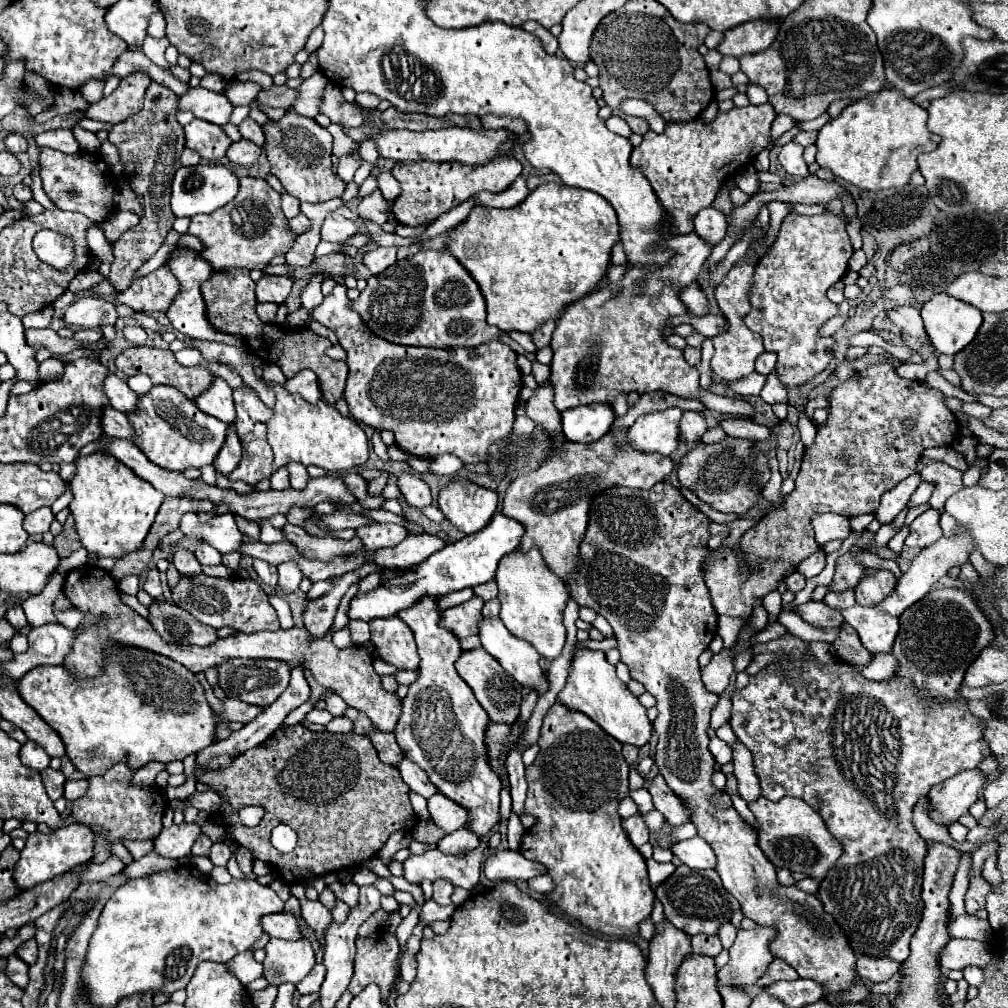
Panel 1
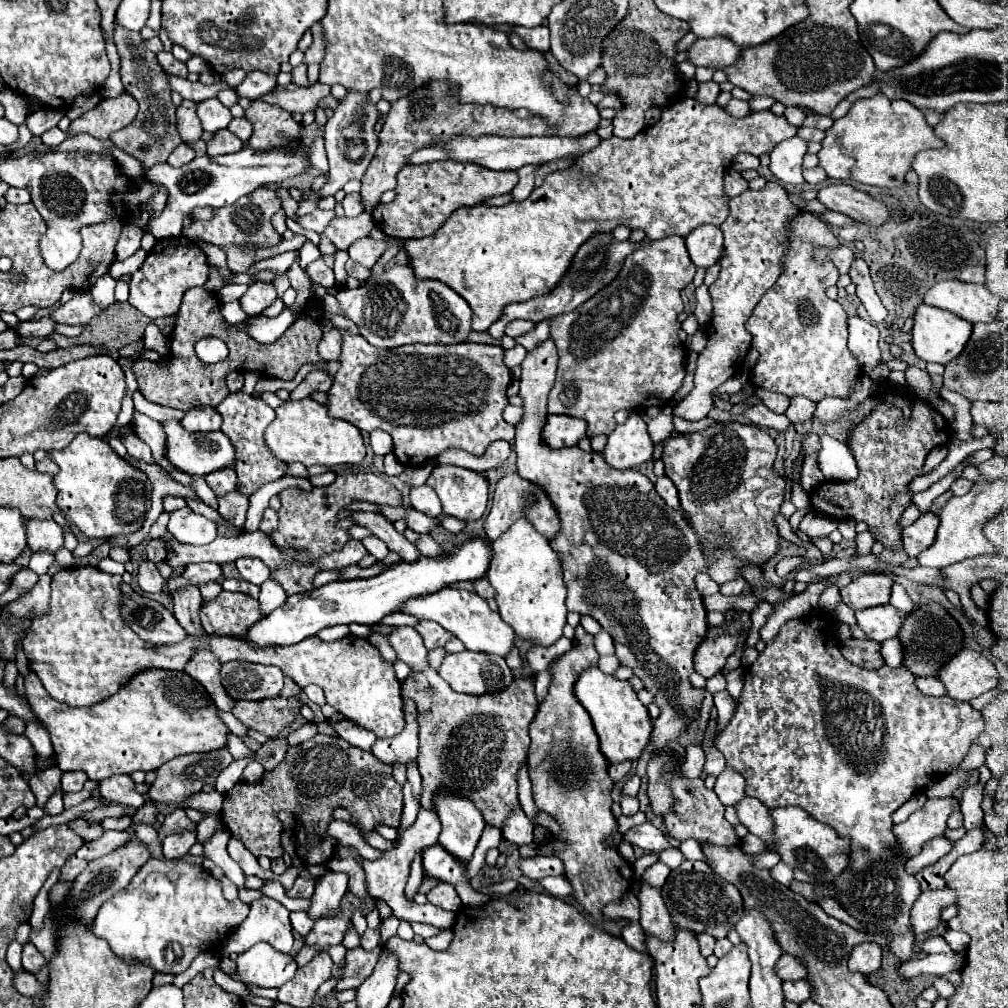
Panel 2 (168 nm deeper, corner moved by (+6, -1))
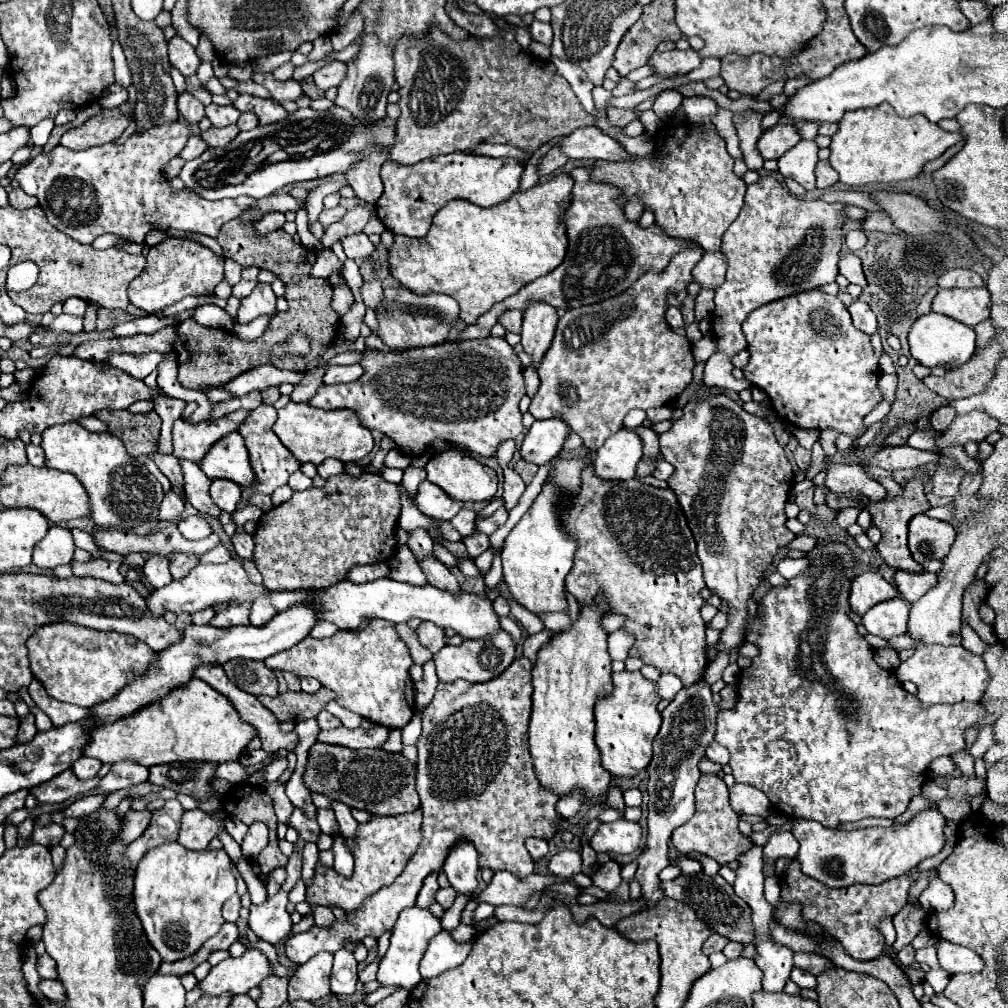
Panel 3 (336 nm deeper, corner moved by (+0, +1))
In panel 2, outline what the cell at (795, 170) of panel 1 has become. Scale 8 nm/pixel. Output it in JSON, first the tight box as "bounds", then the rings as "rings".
{"bounds":[770,138,806,184],"rings":[[[788,138],[780,142],[770,154],[770,170],[776,178],[788,184],[802,184],[802,158],[806,154],[806,142],[802,138]]]}

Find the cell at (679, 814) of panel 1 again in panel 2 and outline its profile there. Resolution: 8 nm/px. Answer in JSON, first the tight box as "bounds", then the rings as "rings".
{"bounds":[664,776,738,846],"rings":[[[676,776],[670,780],[670,790],[674,796],[674,804],[672,804],[672,810],[664,816],[664,824],[672,838],[676,840],[694,838],[698,842],[712,842],[712,844],[724,844],[724,846],[732,846],[738,842],[738,836],[732,824],[724,818],[724,804],[714,794],[714,790],[708,790],[704,786],[702,778],[690,780],[690,778]]]}

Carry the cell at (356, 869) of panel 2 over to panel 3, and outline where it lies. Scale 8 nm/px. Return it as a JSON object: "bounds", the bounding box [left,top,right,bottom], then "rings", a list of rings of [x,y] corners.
{"bounds":[330,800,358,838],"rings":[[[330,800],[330,804],[332,804],[332,810],[334,810],[338,826],[340,826],[340,834],[344,838],[352,838],[352,832],[356,832],[358,822],[352,818],[350,808],[344,802],[340,802],[340,800]]]}

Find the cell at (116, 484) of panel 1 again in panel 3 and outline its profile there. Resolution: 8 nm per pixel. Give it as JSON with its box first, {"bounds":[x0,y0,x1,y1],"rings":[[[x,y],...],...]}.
{"bounds":[42,422,164,530],"rings":[[[76,422],[58,424],[42,432],[46,466],[74,474],[90,496],[90,516],[100,528],[132,530],[158,518],[160,502],[164,498],[160,482],[148,472],[144,464],[132,458],[124,444],[108,432],[88,432]]]}

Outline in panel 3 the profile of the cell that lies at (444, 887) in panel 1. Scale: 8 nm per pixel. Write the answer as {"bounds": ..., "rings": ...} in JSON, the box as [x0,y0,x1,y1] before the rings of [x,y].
{"bounds":[436,888,456,910],"rings":[[[444,888],[444,890],[438,890],[438,892],[436,892],[436,902],[438,902],[444,910],[448,910],[448,908],[454,904],[454,898],[456,898],[456,892],[454,892],[452,888]]]}

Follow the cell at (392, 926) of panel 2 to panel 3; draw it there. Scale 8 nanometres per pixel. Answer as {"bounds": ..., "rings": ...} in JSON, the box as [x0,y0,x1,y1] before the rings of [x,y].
{"bounds":[358,957,380,984],"rings":[[[376,957],[373,962],[367,965],[366,968],[358,974],[359,981],[366,984],[372,980],[375,980],[379,963],[380,959]]]}

